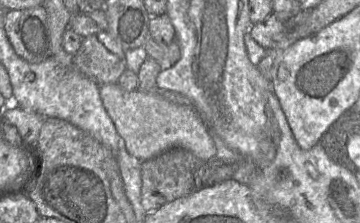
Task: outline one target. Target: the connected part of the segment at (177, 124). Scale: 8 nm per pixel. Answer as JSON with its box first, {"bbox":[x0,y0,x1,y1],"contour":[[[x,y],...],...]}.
{"bbox":[98,84,216,161],"contour":[[[103,84],[98,87],[103,106],[113,121],[118,135],[124,140],[127,151],[140,161],[154,158],[174,147],[188,150],[203,161],[208,161],[216,156],[216,147],[209,127],[202,121],[202,116],[195,107],[171,102],[165,99],[158,90],[156,92],[142,92],[138,89],[126,91],[118,84]]]}

